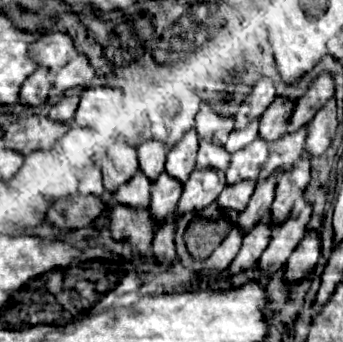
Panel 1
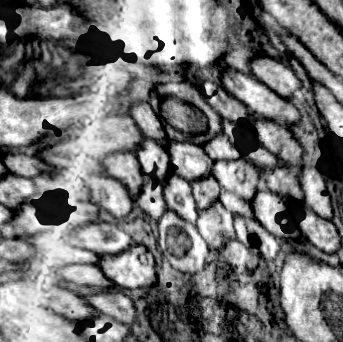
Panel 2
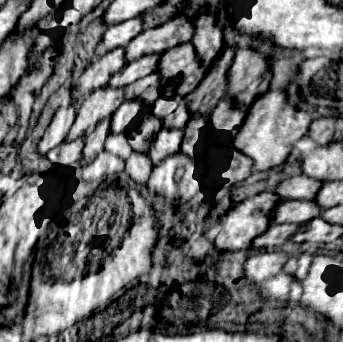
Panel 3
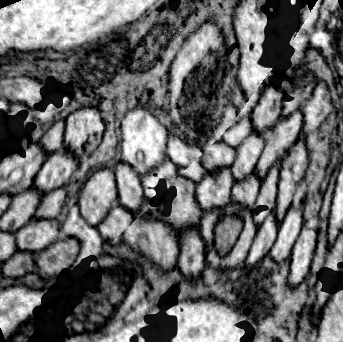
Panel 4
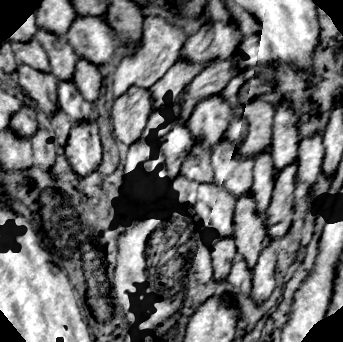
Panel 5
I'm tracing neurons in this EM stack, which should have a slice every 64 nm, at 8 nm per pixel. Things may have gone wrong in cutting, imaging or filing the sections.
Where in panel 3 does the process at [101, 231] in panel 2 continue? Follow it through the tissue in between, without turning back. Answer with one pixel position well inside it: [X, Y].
[295, 212]

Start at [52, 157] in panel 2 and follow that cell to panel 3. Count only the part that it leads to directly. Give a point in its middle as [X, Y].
[325, 130]

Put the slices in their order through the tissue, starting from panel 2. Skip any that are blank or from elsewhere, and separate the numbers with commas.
2, 1, 4, 5, 3

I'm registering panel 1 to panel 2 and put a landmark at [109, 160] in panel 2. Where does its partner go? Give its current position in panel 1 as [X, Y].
[128, 191]

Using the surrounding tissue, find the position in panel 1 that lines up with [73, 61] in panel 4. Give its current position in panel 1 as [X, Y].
[100, 33]

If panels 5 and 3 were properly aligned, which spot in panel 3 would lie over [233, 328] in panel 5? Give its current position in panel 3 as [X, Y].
[22, 195]

